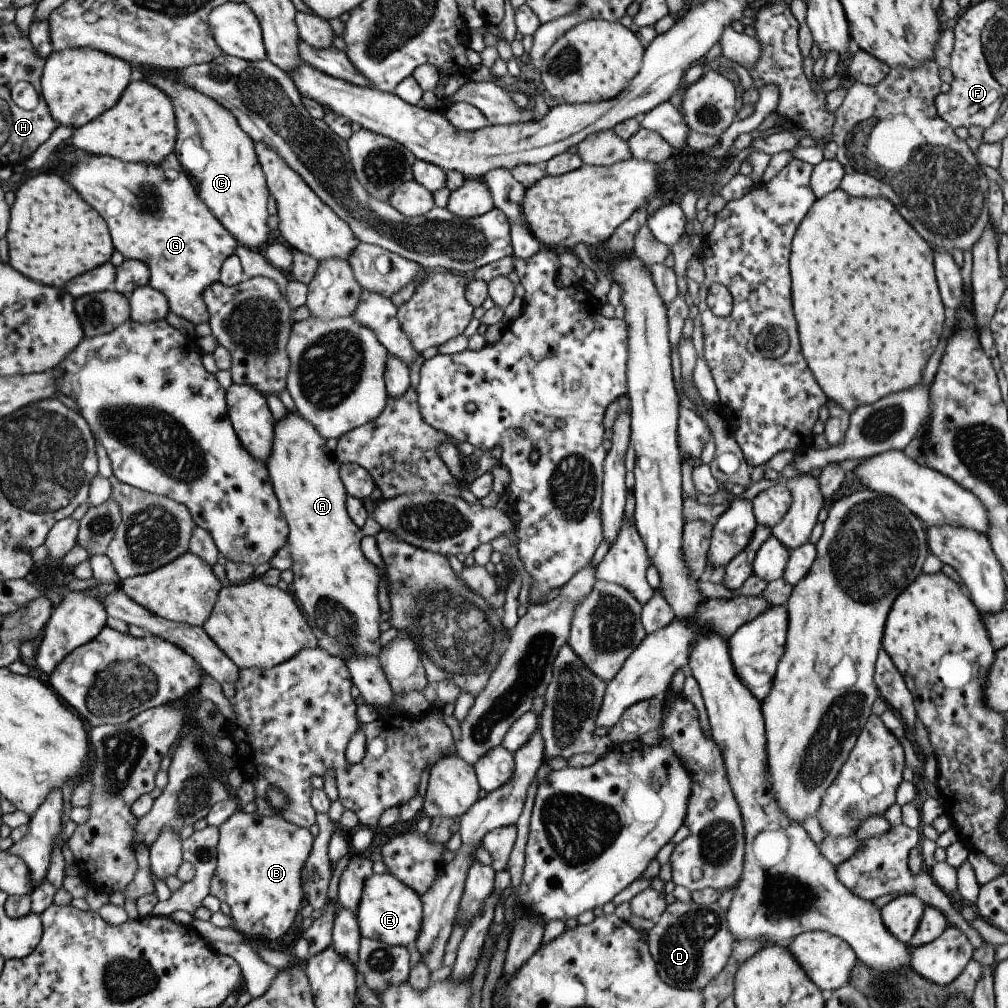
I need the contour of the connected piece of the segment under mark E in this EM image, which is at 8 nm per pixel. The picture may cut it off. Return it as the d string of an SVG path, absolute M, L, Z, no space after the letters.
M373 874L365 879L354 912L361 937L384 942L386 945L412 944L421 926L422 902L408 886L391 874Z

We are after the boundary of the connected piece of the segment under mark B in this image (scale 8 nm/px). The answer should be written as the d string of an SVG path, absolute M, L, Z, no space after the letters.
M278 788L267 789L265 799L276 812L273 815L258 815L235 811L225 822L218 826L218 843L216 846L216 865L208 886L208 894L225 902L230 908L232 926L245 938L262 938L277 940L293 924L297 912L304 905L300 874L302 864L312 849L313 839L308 829L304 829L280 816L280 810L286 803L285 795Z

